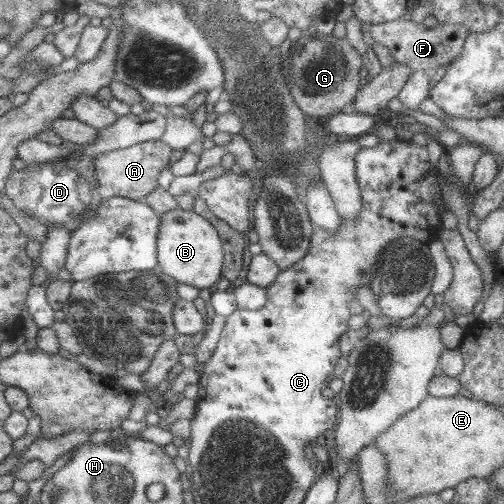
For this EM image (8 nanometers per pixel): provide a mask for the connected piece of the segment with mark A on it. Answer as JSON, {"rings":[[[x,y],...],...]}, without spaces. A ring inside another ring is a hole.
{"rings":[[[144,141],[128,148],[118,148],[103,152],[95,157],[94,172],[98,184],[107,186],[115,195],[136,199],[144,203],[144,198],[159,187],[158,174],[169,164],[170,148],[160,141]]]}

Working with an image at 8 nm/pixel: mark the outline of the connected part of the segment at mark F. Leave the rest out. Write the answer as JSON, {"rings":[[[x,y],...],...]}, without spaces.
{"rings":[[[404,17],[366,26],[365,29],[371,33],[375,42],[386,46],[393,58],[408,65],[413,71],[433,72],[440,65],[450,63],[455,56],[460,55],[464,48],[464,43],[468,34],[468,29],[464,24],[440,24],[435,28],[425,28],[422,22],[405,20]]]}

